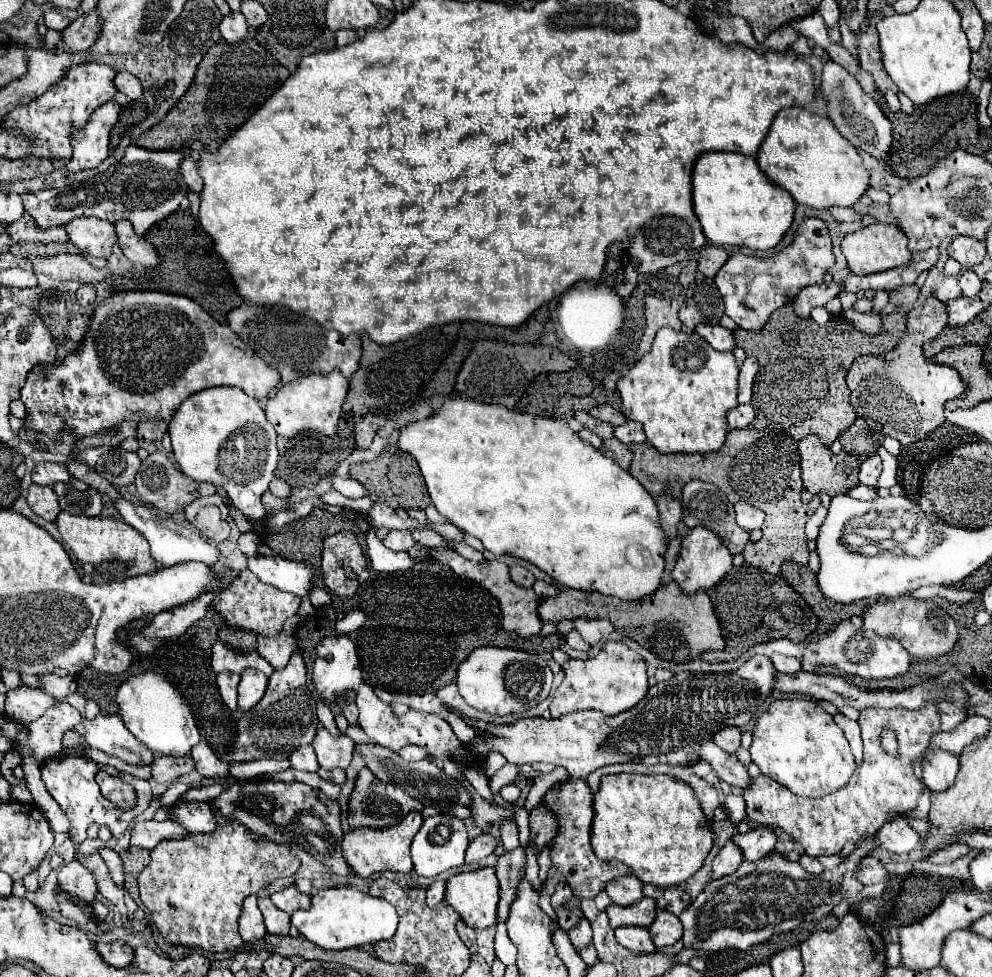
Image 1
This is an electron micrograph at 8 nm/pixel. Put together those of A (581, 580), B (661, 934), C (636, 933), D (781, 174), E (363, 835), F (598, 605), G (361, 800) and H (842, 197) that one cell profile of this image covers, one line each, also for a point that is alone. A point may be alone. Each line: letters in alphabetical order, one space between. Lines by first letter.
A
B
C
D H
E
F
G

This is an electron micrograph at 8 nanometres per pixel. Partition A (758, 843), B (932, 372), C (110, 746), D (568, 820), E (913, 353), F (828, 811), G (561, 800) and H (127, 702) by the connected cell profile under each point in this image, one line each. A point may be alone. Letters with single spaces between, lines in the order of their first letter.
A
B E
C
D G
F
H

